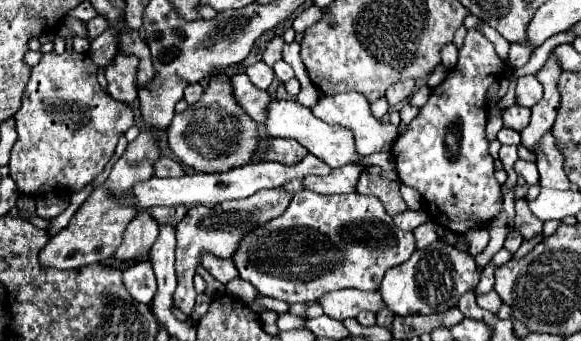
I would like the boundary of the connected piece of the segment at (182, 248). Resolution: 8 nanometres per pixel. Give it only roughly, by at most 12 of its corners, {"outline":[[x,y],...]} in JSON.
{"outline":[[283,188],[189,208],[177,224],[175,306],[191,316],[201,250],[237,240],[289,206]]}

